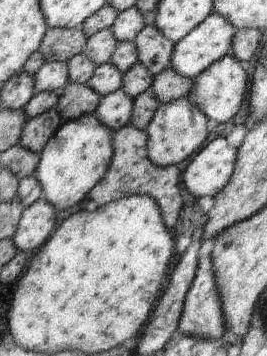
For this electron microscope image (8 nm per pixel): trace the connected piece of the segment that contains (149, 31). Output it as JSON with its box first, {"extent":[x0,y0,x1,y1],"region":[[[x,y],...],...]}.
{"extent":[133,25,174,76],"region":[[[155,25],[143,27],[133,43],[136,45],[138,61],[152,76],[169,67],[174,43],[167,39]]]}

